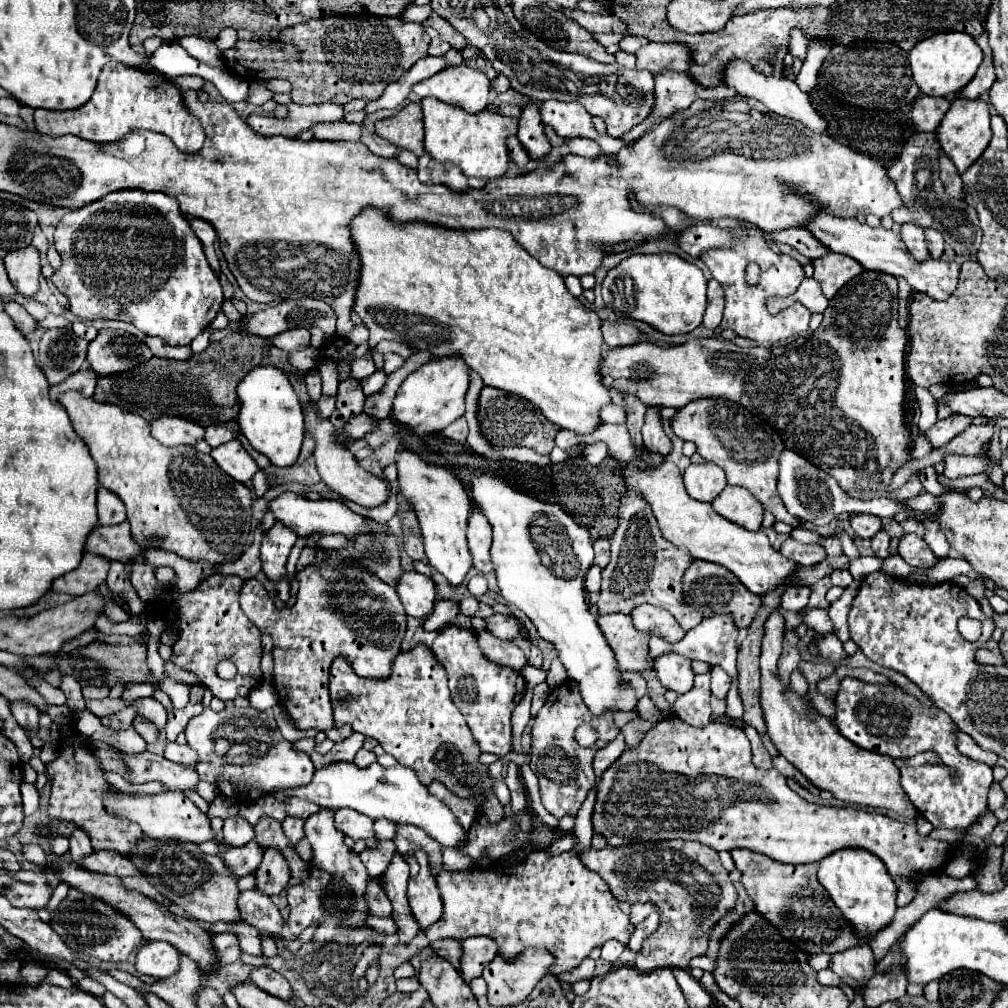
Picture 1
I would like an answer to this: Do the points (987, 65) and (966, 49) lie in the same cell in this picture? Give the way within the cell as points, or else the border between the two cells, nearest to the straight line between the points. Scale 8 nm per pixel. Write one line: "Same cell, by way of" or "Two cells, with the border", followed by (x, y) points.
Two cells, with the border (955, 96), (975, 77), (984, 58)

